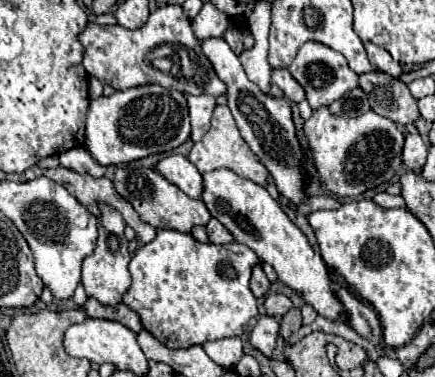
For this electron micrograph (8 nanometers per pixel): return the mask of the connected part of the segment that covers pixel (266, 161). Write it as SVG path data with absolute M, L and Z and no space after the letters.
M209 37L201 41L201 49L211 61L215 73L219 79L227 85L227 97L229 97L229 109L237 121L237 127L243 135L243 139L249 143L251 151L261 159L261 163L271 173L277 189L281 195L291 199L293 203L299 203L307 199L303 193L305 183L305 169L303 169L303 151L299 147L295 125L291 119L291 107L285 99L277 99L271 95L261 93L261 89L247 79L247 73L239 61L239 57L231 51L231 47L221 37Z

